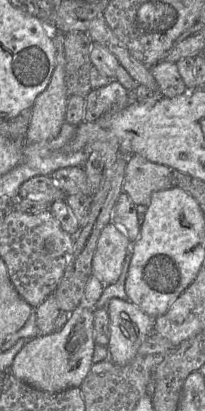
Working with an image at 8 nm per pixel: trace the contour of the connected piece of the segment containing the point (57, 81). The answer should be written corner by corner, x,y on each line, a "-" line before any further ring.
49,26
57,41
56,67
46,89
39,94
31,108
31,120
26,143
39,143
55,138
65,122
67,88
65,84
64,34

